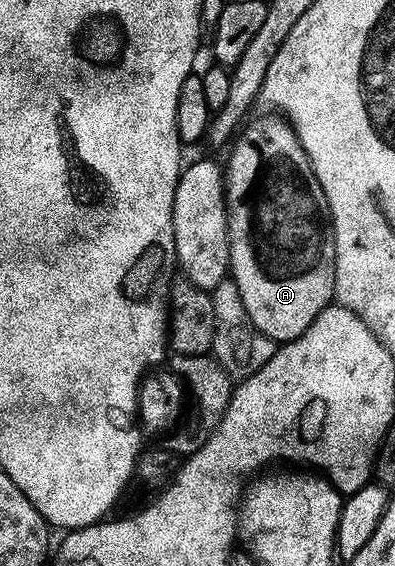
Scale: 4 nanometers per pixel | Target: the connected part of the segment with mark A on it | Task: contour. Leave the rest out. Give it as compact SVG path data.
M281 114L262 115L259 119L251 118L241 128L240 134L233 140L229 148L230 160L224 163L224 176L226 180L226 212L228 213L228 229L230 230L230 275L239 287L240 297L243 298L244 307L248 316L262 333L275 341L289 341L296 338L300 333L316 321L316 317L324 308L331 306L335 298L334 281L336 278L336 260L334 258L334 220L330 217L328 197L316 173L308 153L300 145L298 134L290 126L289 122Z

